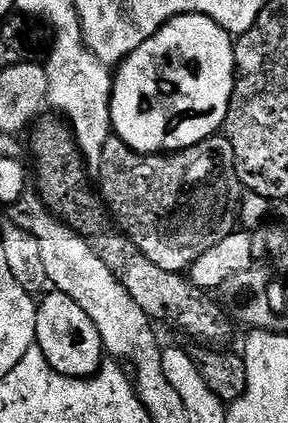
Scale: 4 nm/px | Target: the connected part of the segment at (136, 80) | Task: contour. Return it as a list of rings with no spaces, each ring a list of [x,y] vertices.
[[[176,16],[115,69],[110,106],[113,133],[135,152],[145,154],[193,148],[223,129],[235,85],[232,33],[209,16]]]

